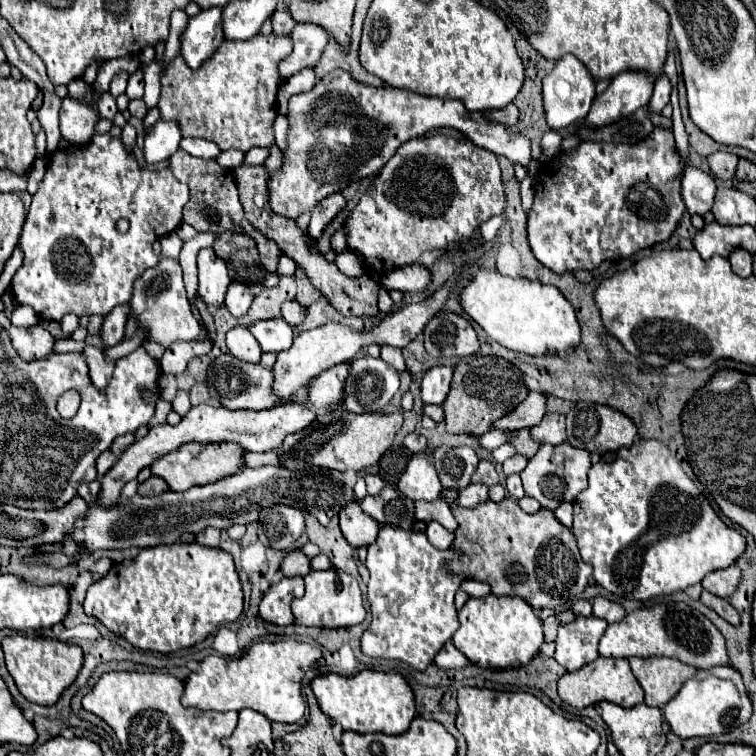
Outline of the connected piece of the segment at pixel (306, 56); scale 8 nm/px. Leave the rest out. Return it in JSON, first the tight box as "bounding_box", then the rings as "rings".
{"bounding_box":[278,24,328,78],"rings":[[[296,24],[290,34],[294,50],[288,58],[278,64],[280,78],[290,78],[292,74],[300,72],[306,66],[316,66],[320,54],[328,42],[328,34],[316,24]]]}

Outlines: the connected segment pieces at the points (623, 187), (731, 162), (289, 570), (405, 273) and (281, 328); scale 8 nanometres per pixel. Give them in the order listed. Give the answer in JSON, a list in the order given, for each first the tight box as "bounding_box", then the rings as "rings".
[{"bounding_box":[528,128,684,272],"rings":[[[656,128],[652,138],[636,146],[616,146],[604,142],[582,142],[578,148],[562,152],[554,160],[546,162],[534,180],[534,204],[528,212],[528,242],[534,256],[554,272],[574,272],[598,268],[604,260],[620,260],[648,248],[656,242],[664,242],[672,236],[682,212],[684,202],[680,198],[682,158],[674,144],[670,130]]]},{"bounding_box":[708,152,738,180],"rings":[[[714,152],[708,156],[710,170],[720,180],[732,180],[738,168],[738,156],[730,152]]]},{"bounding_box":[280,550,310,576],"rings":[[[292,550],[284,556],[282,564],[280,564],[280,572],[282,576],[306,576],[310,572],[310,558],[304,556],[302,550]]]},{"bounding_box":[382,264,432,294],"rings":[[[418,264],[404,270],[392,270],[382,278],[382,286],[388,292],[400,290],[400,292],[418,294],[418,292],[426,292],[430,284],[432,284],[432,272],[426,266],[418,266]]]},{"bounding_box":[248,318,292,352],"rings":[[[272,318],[272,320],[258,320],[248,326],[256,342],[260,344],[262,352],[282,352],[292,346],[292,328],[282,320],[282,318]]]}]

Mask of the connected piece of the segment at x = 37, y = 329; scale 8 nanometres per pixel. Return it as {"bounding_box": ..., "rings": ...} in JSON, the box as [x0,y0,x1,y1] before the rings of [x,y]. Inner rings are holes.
{"bounding_box":[8,326,54,362],"rings":[[[12,326],[8,330],[12,346],[16,348],[18,356],[26,362],[30,360],[38,360],[38,358],[46,358],[52,352],[54,346],[54,338],[50,336],[48,330],[44,330],[42,326],[30,326],[30,328],[16,328]]]}

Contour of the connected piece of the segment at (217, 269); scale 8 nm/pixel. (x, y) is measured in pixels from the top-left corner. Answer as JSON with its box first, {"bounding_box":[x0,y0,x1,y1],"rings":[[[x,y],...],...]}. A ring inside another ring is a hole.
{"bounding_box":[198,248,230,304],"rings":[[[206,248],[198,254],[198,294],[206,304],[222,304],[226,288],[230,286],[230,276],[226,262]]]}

